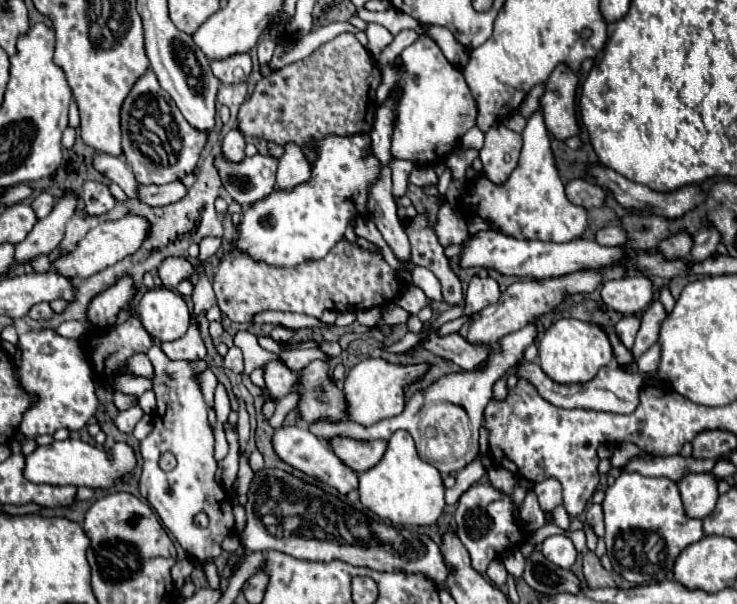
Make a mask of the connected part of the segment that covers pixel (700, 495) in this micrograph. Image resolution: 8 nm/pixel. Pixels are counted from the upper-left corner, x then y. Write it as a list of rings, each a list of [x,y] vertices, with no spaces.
[[[700,472],[700,474],[688,474],[680,484],[680,494],[684,502],[684,510],[690,518],[706,518],[718,500],[716,490],[718,480],[712,472]]]

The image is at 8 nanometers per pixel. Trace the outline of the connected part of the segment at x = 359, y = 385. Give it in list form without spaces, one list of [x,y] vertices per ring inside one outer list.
[[[366,358],[360,364],[356,364],[346,380],[344,380],[344,392],[346,392],[346,400],[348,400],[348,414],[350,420],[362,424],[362,426],[370,426],[378,420],[384,418],[392,418],[396,414],[404,412],[404,388],[422,380],[424,374],[428,372],[430,364],[422,362],[422,364],[394,364],[388,362],[384,358]]]

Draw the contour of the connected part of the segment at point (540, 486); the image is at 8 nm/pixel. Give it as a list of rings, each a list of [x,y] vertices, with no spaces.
[[[546,478],[538,482],[534,486],[534,492],[538,494],[538,502],[544,512],[550,512],[562,504],[562,486],[556,478]]]

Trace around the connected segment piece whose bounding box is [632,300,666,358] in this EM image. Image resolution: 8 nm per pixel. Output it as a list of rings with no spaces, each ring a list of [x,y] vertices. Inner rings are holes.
[[[654,300],[650,304],[650,308],[644,310],[644,314],[642,314],[642,326],[640,326],[636,342],[632,346],[632,352],[634,352],[636,358],[640,358],[652,344],[656,344],[658,332],[660,332],[660,324],[662,324],[664,318],[666,318],[666,310],[664,310],[664,306],[662,306],[660,300]]]

